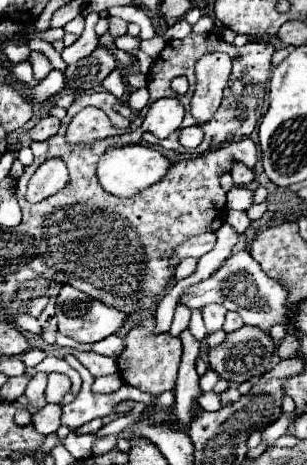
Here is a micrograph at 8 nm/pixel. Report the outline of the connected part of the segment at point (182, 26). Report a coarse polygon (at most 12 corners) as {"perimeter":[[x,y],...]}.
{"perimeter":[[184,18],[168,28],[166,40],[188,36],[192,32]]}

